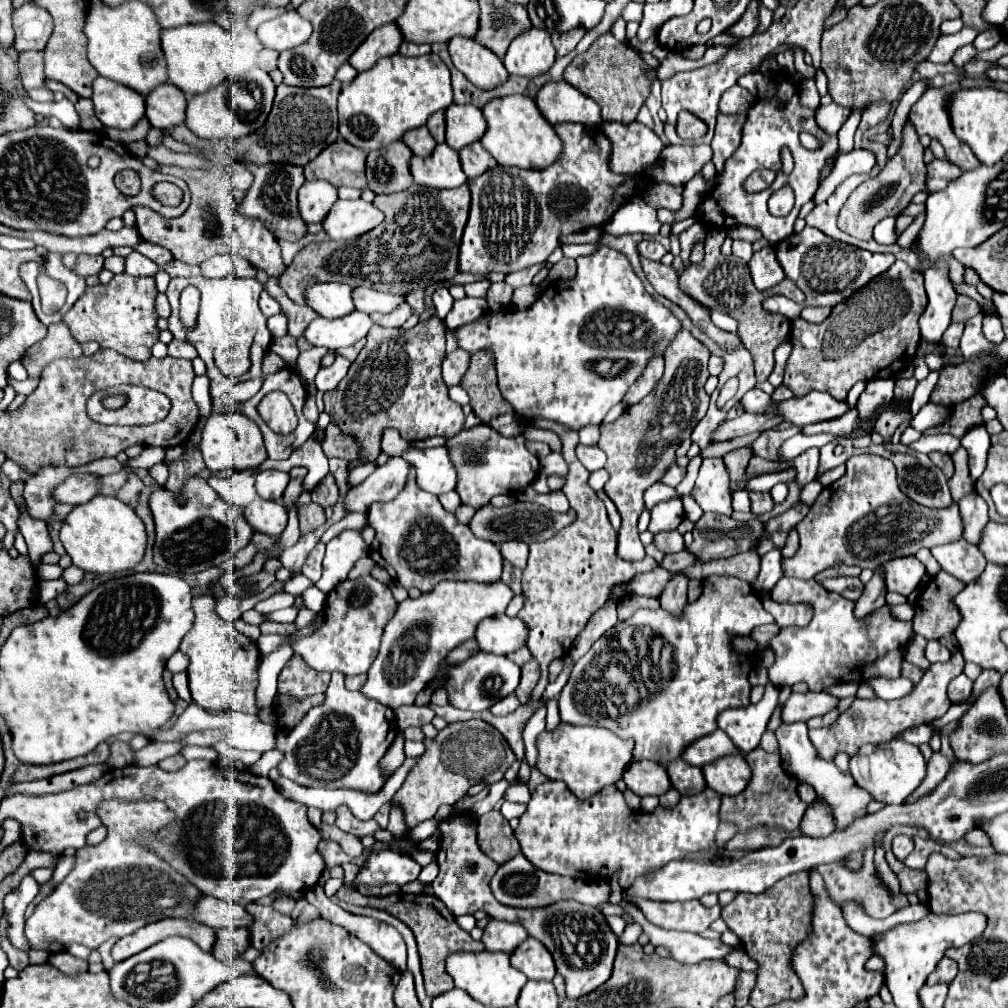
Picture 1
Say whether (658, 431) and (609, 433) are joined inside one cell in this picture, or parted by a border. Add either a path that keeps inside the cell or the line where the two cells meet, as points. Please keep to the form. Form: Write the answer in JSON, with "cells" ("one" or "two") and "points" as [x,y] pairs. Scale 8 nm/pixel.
{"cells":"one","points":[[633,439]]}

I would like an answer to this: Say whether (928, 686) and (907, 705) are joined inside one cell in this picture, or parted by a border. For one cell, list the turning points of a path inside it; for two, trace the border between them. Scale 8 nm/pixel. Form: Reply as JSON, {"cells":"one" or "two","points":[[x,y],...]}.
{"cells":"one","points":[[920,695]]}

